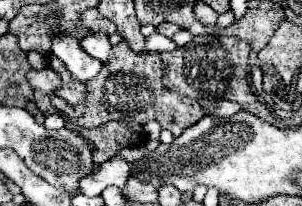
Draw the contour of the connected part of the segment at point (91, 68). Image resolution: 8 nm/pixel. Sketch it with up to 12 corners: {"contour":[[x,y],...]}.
{"contour":[[53,35],[51,53],[73,79],[87,83],[101,61],[87,55],[73,35]]}

